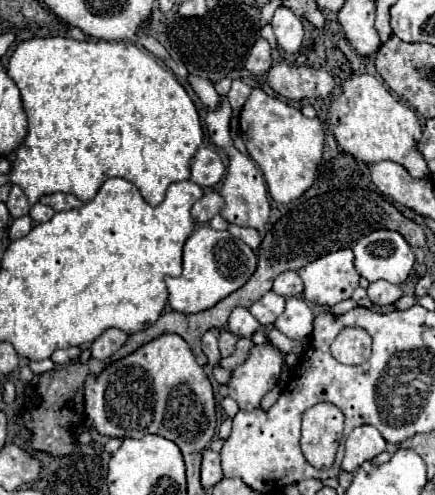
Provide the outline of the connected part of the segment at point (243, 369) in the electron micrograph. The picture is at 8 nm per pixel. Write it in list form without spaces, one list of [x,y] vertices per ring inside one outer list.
[[[270,342],[254,346],[248,360],[232,372],[228,382],[228,396],[238,402],[240,410],[258,408],[262,396],[278,382],[282,364],[284,354]]]

